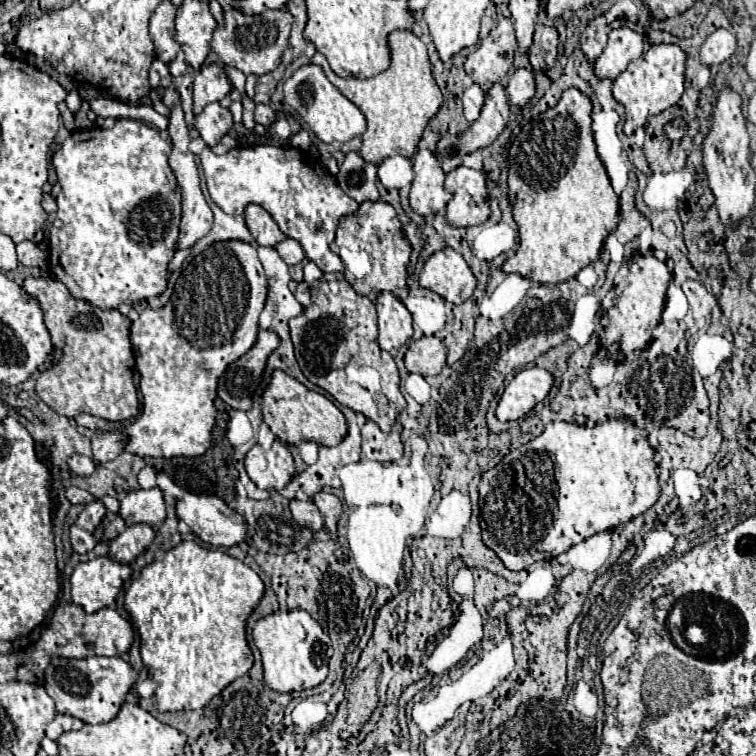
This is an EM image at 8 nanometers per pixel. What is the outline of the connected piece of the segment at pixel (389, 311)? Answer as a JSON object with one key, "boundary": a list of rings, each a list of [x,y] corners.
{"boundary":[[[381,292],[375,300],[377,316],[379,316],[379,348],[381,350],[397,350],[407,344],[413,336],[411,314],[391,292]]]}

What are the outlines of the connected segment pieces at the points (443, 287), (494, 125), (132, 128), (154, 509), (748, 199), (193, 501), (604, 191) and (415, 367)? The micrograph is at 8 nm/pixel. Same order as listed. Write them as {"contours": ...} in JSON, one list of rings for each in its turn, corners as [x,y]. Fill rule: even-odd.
{"contours":[[[[443,248],[425,260],[419,274],[419,284],[433,290],[447,302],[461,304],[471,298],[477,280],[461,254],[453,248]]],[[[493,84],[493,88],[485,94],[485,104],[481,108],[481,116],[469,124],[469,128],[465,128],[461,134],[449,134],[449,132],[443,132],[441,138],[437,140],[437,148],[435,148],[435,156],[443,168],[445,174],[449,174],[451,170],[455,170],[457,166],[461,166],[463,158],[467,154],[473,154],[485,146],[491,146],[493,140],[503,132],[505,124],[509,120],[509,100],[507,100],[507,94],[503,90],[501,84]]],[[[117,120],[113,128],[109,130],[103,130],[103,128],[89,128],[85,132],[71,132],[69,138],[63,142],[63,146],[53,154],[53,166],[57,170],[57,178],[59,178],[59,184],[61,184],[61,194],[57,196],[57,212],[49,214],[47,218],[47,232],[49,232],[49,270],[51,270],[51,276],[55,276],[55,280],[59,280],[61,284],[67,286],[67,290],[71,292],[71,296],[75,300],[85,300],[89,304],[95,304],[97,308],[103,308],[103,310],[111,310],[111,308],[119,308],[121,304],[137,304],[137,302],[143,302],[143,300],[149,300],[149,298],[155,298],[159,294],[165,292],[167,288],[167,280],[169,280],[169,262],[173,260],[173,254],[175,254],[175,244],[179,242],[179,220],[181,220],[181,202],[179,202],[179,194],[177,194],[177,184],[175,184],[175,178],[173,178],[173,172],[167,164],[167,156],[171,152],[171,142],[169,140],[163,140],[159,130],[155,130],[153,126],[147,126],[145,122],[139,122],[139,120]],[[157,204],[167,204],[163,208],[167,208],[167,212],[157,212],[153,210],[153,206]]],[[[159,488],[127,492],[121,500],[119,516],[127,526],[131,524],[151,524],[157,528],[165,520],[165,502]]],[[[723,90],[717,98],[711,116],[711,132],[703,142],[703,162],[721,222],[731,226],[735,220],[745,218],[755,202],[755,172],[749,164],[749,136],[741,114],[741,98],[733,90]]],[[[185,492],[183,498],[179,498],[175,504],[175,512],[179,520],[183,520],[203,542],[211,546],[233,546],[233,544],[245,542],[247,538],[247,522],[243,520],[243,516],[237,514],[235,510],[229,510],[229,506],[217,496]]],[[[569,88],[567,92],[563,92],[563,98],[559,100],[559,104],[539,116],[535,116],[531,122],[527,122],[521,132],[517,134],[517,138],[513,140],[511,148],[509,148],[509,174],[507,174],[507,190],[509,190],[509,198],[513,200],[513,220],[519,226],[519,248],[515,252],[515,256],[507,258],[501,266],[501,270],[505,274],[519,274],[531,282],[543,284],[543,286],[551,286],[551,284],[559,284],[565,282],[569,278],[575,278],[577,272],[585,266],[589,266],[591,262],[595,262],[601,254],[601,246],[603,240],[617,228],[619,224],[619,198],[611,188],[611,182],[607,178],[607,172],[595,152],[595,142],[593,142],[593,132],[591,132],[591,100],[581,94],[577,88]]],[[[423,336],[413,340],[405,352],[405,368],[421,376],[435,376],[443,370],[447,346],[437,336]]]]}

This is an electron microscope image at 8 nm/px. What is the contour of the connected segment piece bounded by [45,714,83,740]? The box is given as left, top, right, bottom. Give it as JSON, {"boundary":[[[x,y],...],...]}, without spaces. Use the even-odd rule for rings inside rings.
{"boundary":[[[57,714],[49,724],[47,724],[47,730],[45,734],[51,738],[51,740],[57,740],[59,734],[67,732],[67,730],[79,730],[83,728],[83,722],[79,718],[73,718],[73,716],[65,716],[65,714]]]}

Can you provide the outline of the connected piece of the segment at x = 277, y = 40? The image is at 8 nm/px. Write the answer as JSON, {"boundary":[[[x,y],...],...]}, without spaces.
{"boundary":[[[223,10],[223,18],[225,22],[215,28],[209,44],[209,50],[217,54],[223,66],[233,66],[245,76],[263,76],[281,64],[281,54],[287,48],[287,38],[293,22],[293,16],[287,10],[267,10],[257,16],[247,16],[239,10]]]}

